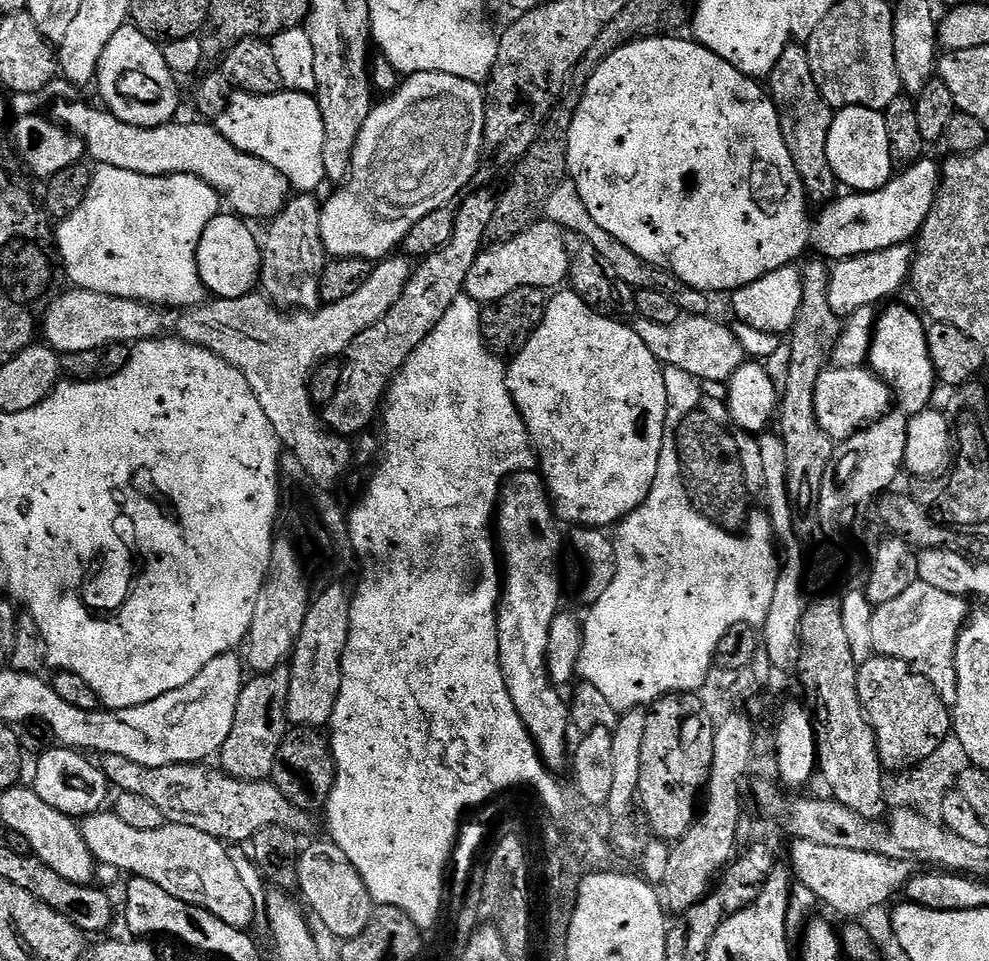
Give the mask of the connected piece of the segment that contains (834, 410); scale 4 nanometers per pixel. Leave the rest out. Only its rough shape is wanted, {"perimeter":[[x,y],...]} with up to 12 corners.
{"perimeter":[[864,366],[829,367],[814,390],[837,442],[885,416],[891,388]]}

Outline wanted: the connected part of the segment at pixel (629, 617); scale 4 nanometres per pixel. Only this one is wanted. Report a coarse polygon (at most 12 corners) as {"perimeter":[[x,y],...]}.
{"perimeter":[[675,482],[615,525],[579,675],[619,714],[696,692],[767,622],[769,513],[742,538]]}

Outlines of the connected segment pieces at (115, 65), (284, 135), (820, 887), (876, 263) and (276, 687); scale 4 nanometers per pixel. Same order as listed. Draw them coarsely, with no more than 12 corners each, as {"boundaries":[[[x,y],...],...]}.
{"boundaries":[[[135,26],[106,42],[103,107],[156,128],[180,108],[163,47]],[[233,91],[214,127],[319,193],[326,123],[311,92]],[[795,839],[795,881],[848,920],[887,905],[914,860]],[[911,243],[837,261],[827,288],[847,318],[909,283]],[[289,669],[253,675],[218,753],[239,780],[277,771]]]}

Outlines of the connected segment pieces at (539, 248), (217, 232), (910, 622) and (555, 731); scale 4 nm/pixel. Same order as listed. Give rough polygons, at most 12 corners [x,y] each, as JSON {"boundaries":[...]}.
{"boundaries":[[[547,218],[485,247],[464,292],[487,306],[515,288],[559,289],[572,252]],[[215,216],[198,244],[198,274],[221,300],[260,279],[262,244],[247,219]],[[919,579],[870,616],[877,656],[956,699],[969,601]],[[539,471],[498,501],[500,665],[544,765],[570,760],[548,676],[560,528]]]}

